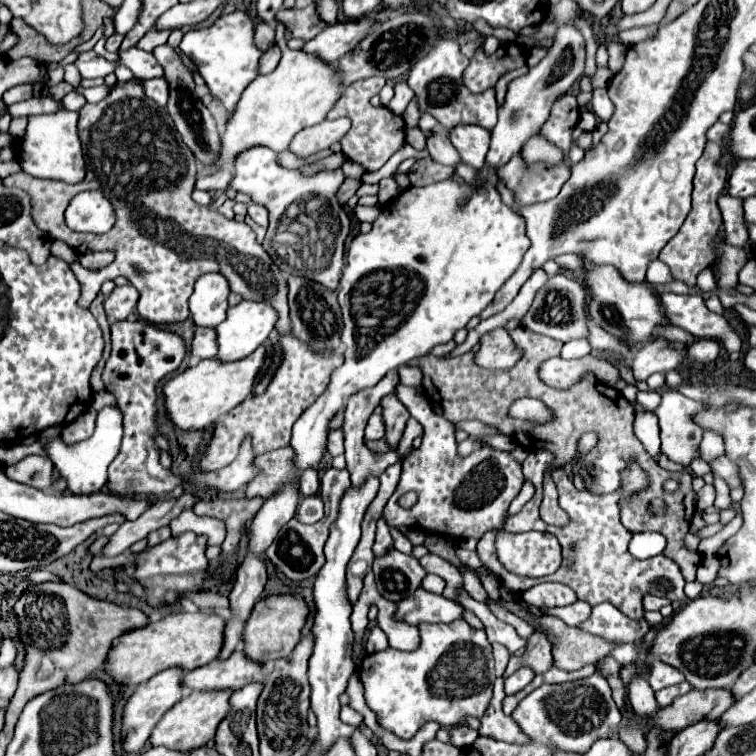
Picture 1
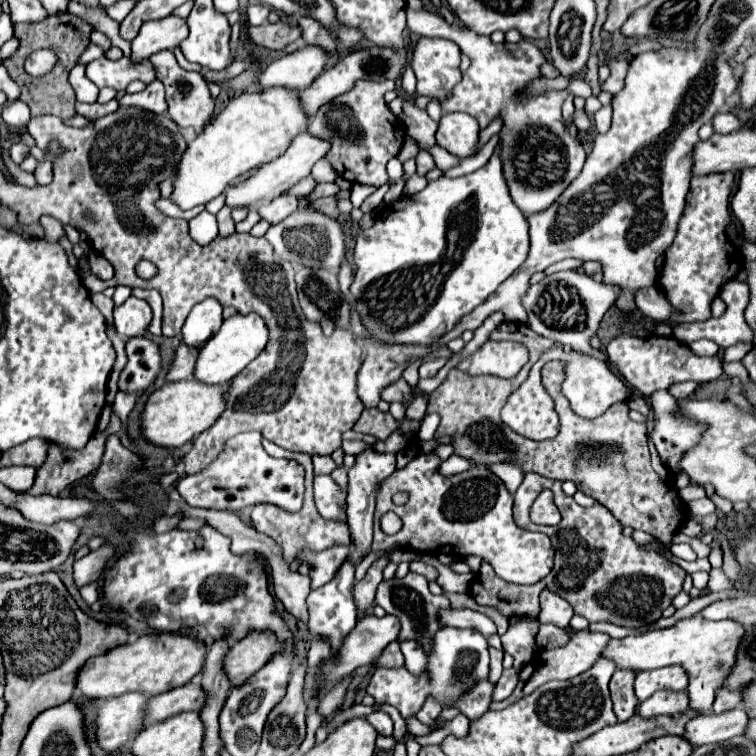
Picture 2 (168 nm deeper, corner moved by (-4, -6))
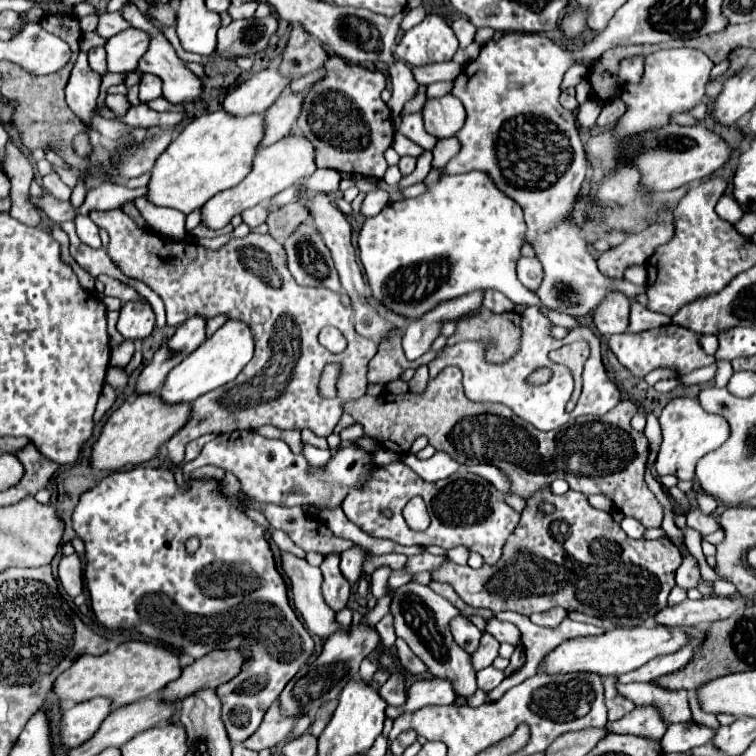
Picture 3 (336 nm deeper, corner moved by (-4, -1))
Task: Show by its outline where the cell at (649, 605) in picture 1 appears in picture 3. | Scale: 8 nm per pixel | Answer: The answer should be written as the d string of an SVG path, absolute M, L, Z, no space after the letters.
M688 555L684 557L682 567L676 571L676 585L682 589L690 589L690 587L696 587L698 581L700 581L700 571L698 571L696 559Z

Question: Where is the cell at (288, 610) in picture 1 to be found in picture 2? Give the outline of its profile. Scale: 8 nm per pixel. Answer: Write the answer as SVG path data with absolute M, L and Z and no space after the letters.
M250 632L246 638L242 638L240 642L234 642L230 646L230 652L228 656L224 656L224 672L230 680L232 686L240 686L248 676L252 676L254 672L258 672L270 658L272 654L276 654L282 646L278 644L276 636L272 632Z

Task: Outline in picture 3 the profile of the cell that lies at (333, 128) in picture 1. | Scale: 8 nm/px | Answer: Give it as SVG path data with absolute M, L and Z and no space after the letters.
M302 133L286 135L278 143L260 149L256 153L254 167L246 175L246 179L242 179L236 187L228 189L228 191L222 191L220 195L214 195L208 203L204 203L204 207L202 207L202 221L210 229L222 229L224 225L230 223L230 219L234 215L238 215L238 213L242 213L248 207L254 207L258 203L270 201L276 193L292 187L296 181L300 181L300 179L304 179L304 177L308 177L308 175L312 175L316 171L314 155L316 155L314 145Z

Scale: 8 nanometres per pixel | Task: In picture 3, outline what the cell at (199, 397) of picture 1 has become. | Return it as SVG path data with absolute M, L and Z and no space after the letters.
M142 393L136 395L134 401L124 401L106 421L102 427L100 439L92 447L92 467L96 469L122 469L122 467L132 467L144 461L150 461L156 457L160 445L168 443L190 419L192 405L190 403L164 403L160 395L152 393Z

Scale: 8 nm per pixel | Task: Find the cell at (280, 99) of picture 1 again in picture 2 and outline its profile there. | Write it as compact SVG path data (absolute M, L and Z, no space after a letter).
M270 88L260 94L246 92L230 100L230 104L208 122L196 140L188 144L180 158L180 166L176 166L176 176L172 178L174 190L170 200L182 210L210 202L238 176L284 154L290 140L302 130L306 130L306 114L300 108L298 92Z

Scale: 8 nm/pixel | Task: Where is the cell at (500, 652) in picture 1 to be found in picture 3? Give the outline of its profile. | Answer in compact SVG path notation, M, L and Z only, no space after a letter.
M488 633L482 635L480 647L478 647L476 655L472 655L472 665L476 667L476 671L490 667L494 663L494 659L498 657L498 647L500 647L500 643L492 635L488 635Z

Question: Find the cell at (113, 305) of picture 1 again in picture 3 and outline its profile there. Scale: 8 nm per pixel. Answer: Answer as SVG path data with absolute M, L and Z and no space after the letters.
M138 299L122 305L118 331L126 339L144 339L152 333L152 329L154 329L154 311L146 301Z

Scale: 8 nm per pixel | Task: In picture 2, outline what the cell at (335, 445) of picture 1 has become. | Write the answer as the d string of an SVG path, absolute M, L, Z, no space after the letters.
M344 440L342 448L344 448L346 454L360 454L360 452L364 452L364 450L372 448L372 446L366 444L366 442L362 442L362 440Z

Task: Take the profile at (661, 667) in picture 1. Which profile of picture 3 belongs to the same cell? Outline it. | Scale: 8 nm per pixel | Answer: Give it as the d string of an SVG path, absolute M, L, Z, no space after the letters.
M686 647L686 651L678 651L676 655L662 655L652 659L650 663L646 663L644 667L624 673L618 677L620 683L646 683L646 681L654 681L658 677L676 673L680 669L684 669L694 657L694 651L690 647Z

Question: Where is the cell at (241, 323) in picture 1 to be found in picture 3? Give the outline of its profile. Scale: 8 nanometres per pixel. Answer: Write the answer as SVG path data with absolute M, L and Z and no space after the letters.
M226 321L212 337L208 337L196 351L192 351L180 365L176 365L160 391L166 403L192 403L200 395L232 381L254 355L254 333L244 321Z

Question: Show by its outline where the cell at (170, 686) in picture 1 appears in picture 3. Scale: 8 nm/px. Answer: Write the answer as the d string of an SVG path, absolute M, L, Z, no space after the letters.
M94 697L90 701L76 703L62 713L62 741L68 747L86 743L102 725L102 721L114 711L112 699Z

